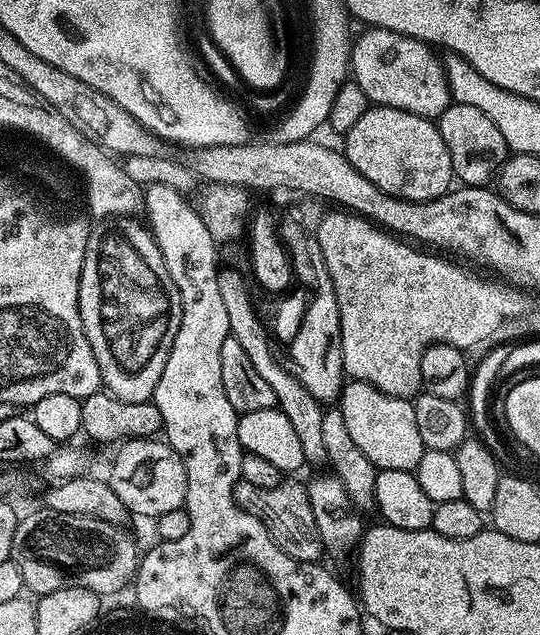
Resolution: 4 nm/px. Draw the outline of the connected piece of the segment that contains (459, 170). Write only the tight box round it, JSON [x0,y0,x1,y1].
[436,103,508,187]

